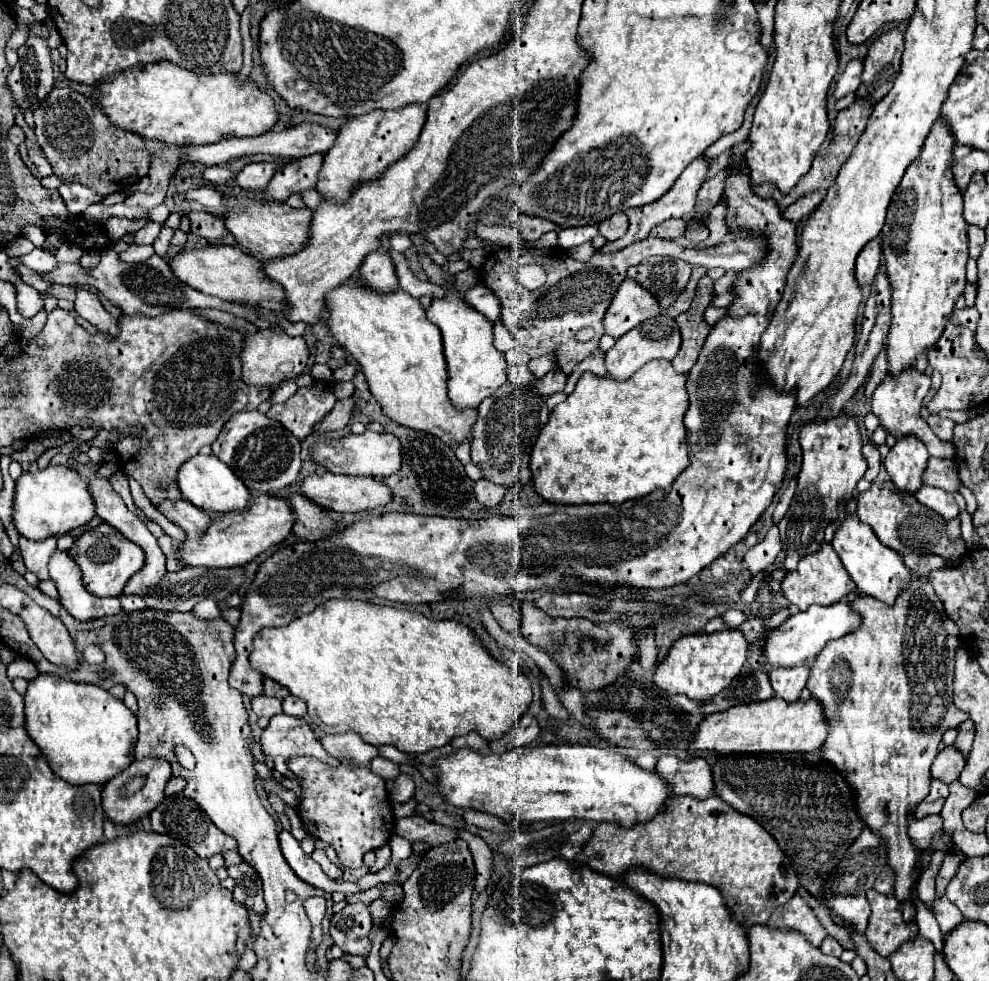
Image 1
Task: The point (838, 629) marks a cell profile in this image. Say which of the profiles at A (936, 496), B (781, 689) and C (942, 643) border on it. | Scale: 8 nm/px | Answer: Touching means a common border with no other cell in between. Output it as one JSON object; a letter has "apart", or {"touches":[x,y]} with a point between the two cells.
{"A":"apart","B":{"touches":[795,665]},"C":{"touches":[842,635]}}

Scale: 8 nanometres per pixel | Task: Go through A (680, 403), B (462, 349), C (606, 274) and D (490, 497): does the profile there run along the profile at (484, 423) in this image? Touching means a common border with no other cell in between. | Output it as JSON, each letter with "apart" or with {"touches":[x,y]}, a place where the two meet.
{"A":{"touches":[533,446]},"B":{"touches":[491,394]},"C":{"touches":[562,371]},"D":{"touches":[495,482]}}

